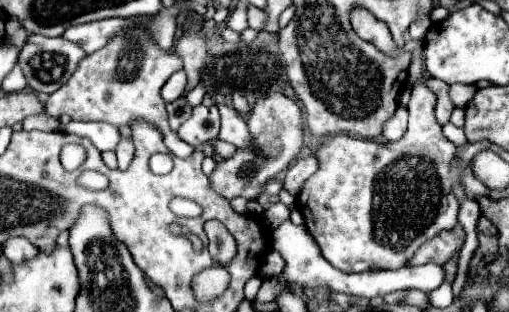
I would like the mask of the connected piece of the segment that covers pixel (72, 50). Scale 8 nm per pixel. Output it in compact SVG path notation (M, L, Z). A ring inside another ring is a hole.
M31 34L31 36L27 36L25 46L19 50L19 66L25 74L27 84L29 84L31 90L53 94L55 90L59 90L71 78L71 74L75 72L75 68L81 62L83 56L85 56L85 52L69 40Z

